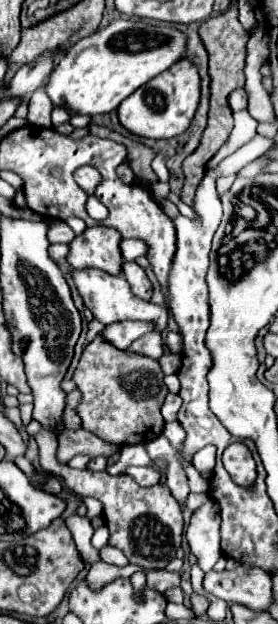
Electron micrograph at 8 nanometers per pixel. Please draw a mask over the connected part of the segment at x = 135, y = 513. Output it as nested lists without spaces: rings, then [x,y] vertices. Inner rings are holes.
[[[40,430],[36,434],[36,442],[40,448],[40,468],[62,478],[62,482],[74,494],[94,496],[104,504],[102,516],[104,516],[104,522],[110,530],[110,542],[108,544],[120,548],[132,564],[138,564],[146,570],[156,570],[156,568],[166,568],[166,564],[176,558],[176,550],[182,548],[184,518],[180,504],[168,492],[166,484],[156,484],[152,488],[140,488],[138,482],[126,474],[110,476],[108,472],[74,470],[74,468],[64,466],[56,460],[58,438],[52,432]]]

